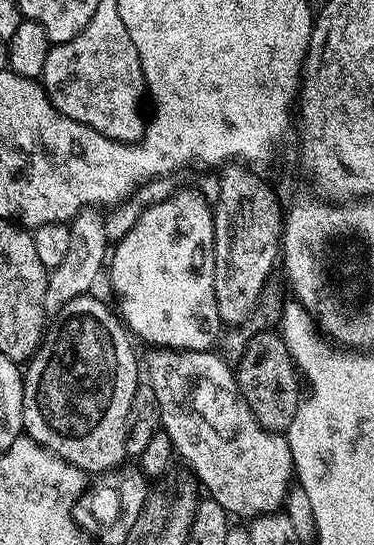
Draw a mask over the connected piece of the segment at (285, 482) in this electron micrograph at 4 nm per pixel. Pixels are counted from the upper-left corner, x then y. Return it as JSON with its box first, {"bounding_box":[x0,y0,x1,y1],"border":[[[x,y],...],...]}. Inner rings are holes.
{"bounding_box":[145,347,293,519],"border":[[[155,347],[150,350],[147,361],[145,357],[145,381],[152,385],[153,392],[156,396],[157,403],[160,405],[160,421],[161,429],[168,433],[169,439],[172,440],[174,452],[180,457],[183,456],[187,460],[188,465],[195,471],[195,477],[201,484],[207,488],[206,496],[210,500],[221,503],[221,507],[228,515],[235,513],[239,517],[247,517],[246,519],[254,519],[262,517],[264,513],[274,513],[284,508],[288,492],[293,485],[293,458],[291,448],[283,433],[269,433],[261,427],[261,423],[257,423],[257,419],[253,415],[253,411],[249,407],[249,403],[245,403],[242,393],[239,391],[239,378],[231,369],[215,354],[215,351],[206,349],[175,349],[168,347]]]}

